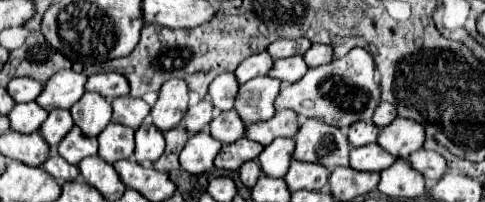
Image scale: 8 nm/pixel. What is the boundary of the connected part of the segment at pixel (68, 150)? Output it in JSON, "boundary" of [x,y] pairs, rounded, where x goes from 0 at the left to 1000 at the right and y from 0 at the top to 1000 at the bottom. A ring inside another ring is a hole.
{"boundary":[[[153,624],[153,634],[136,663],[136,683],[124,703],[120,752],[124,752],[124,772],[132,772],[144,812],[161,812],[169,782],[202,762],[198,683],[177,683],[177,673],[161,644],[161,624]]]}

